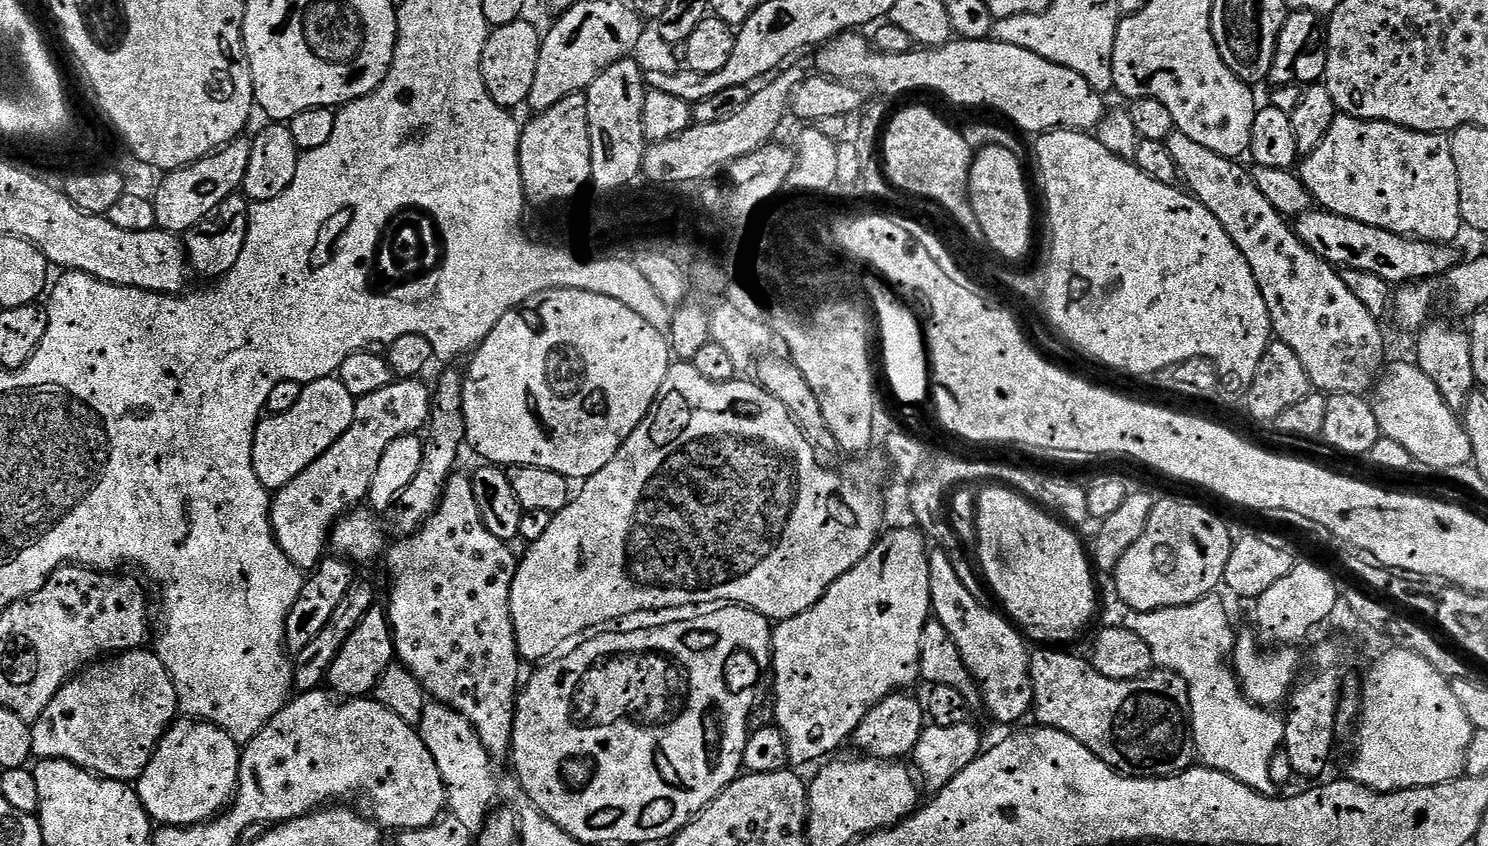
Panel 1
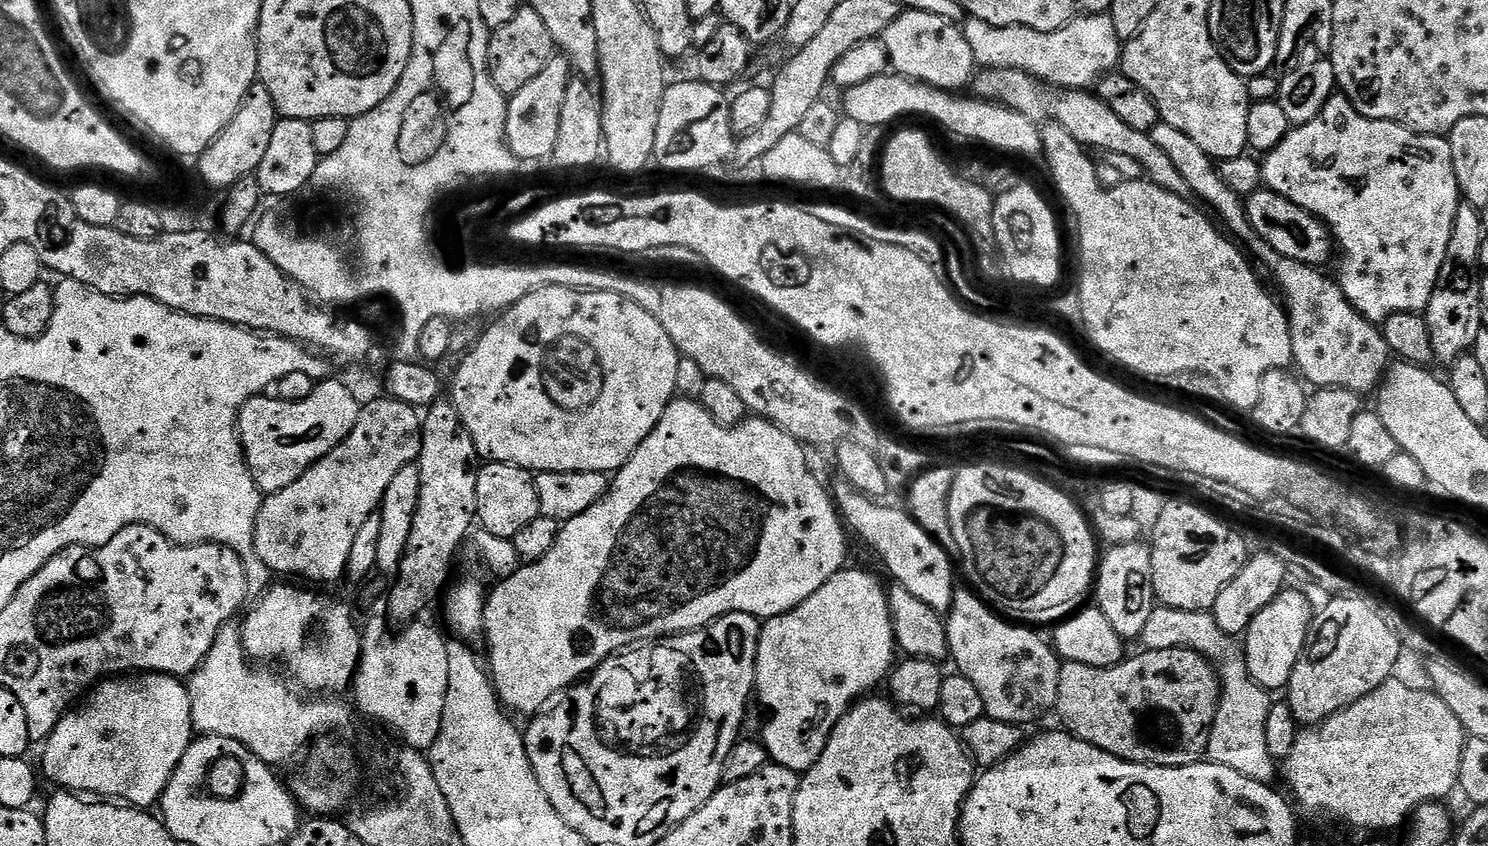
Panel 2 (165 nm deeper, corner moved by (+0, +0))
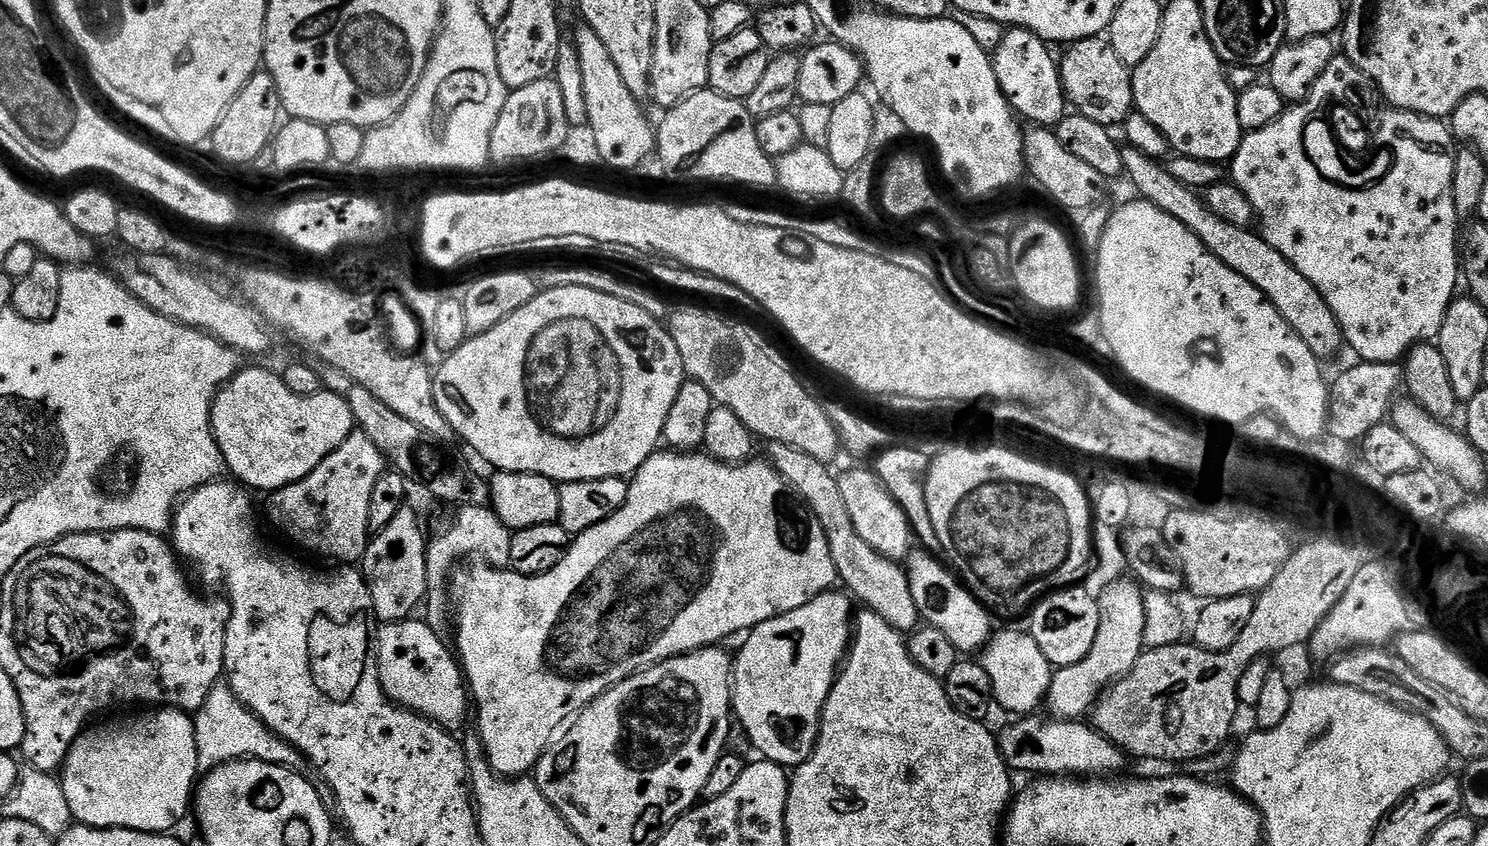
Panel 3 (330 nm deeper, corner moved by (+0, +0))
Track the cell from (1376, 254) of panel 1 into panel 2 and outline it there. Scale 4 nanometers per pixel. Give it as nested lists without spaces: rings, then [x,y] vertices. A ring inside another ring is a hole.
[[[1263,186],[1246,197],[1244,205],[1250,224],[1254,226],[1258,236],[1274,250],[1278,250],[1278,254],[1313,266],[1324,266],[1331,256],[1333,259],[1334,241],[1331,232],[1317,216],[1302,210],[1302,206],[1282,198],[1277,192]]]

